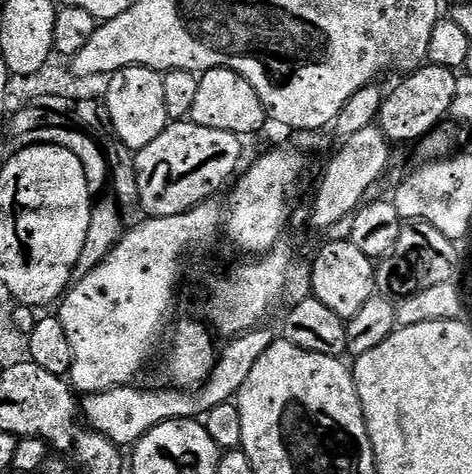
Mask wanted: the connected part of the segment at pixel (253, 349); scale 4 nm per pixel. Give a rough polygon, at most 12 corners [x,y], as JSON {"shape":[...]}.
{"shape":[[258,326],[228,341],[192,390],[122,386],[88,393],[83,420],[132,446],[163,422],[230,403],[273,344]]}

